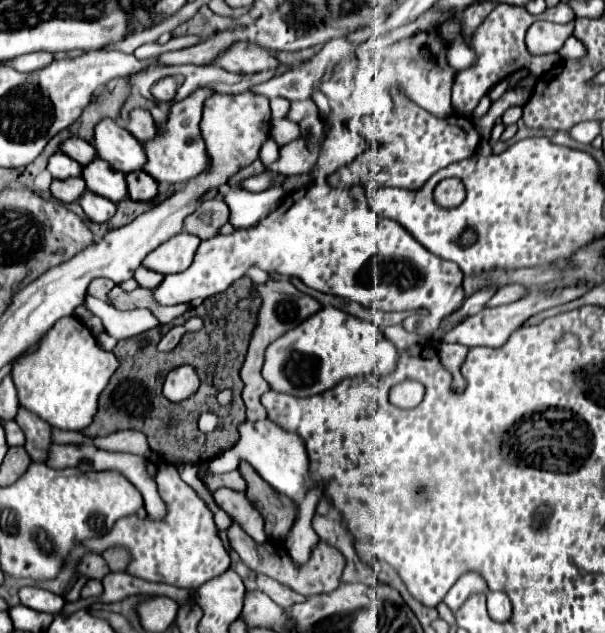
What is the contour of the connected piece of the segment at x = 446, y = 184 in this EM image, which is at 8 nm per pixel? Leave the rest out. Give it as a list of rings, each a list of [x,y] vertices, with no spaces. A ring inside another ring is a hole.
[[[445,178],[437,184],[433,198],[435,198],[435,204],[441,208],[443,206],[455,208],[457,204],[461,204],[465,200],[465,186],[459,178]]]

